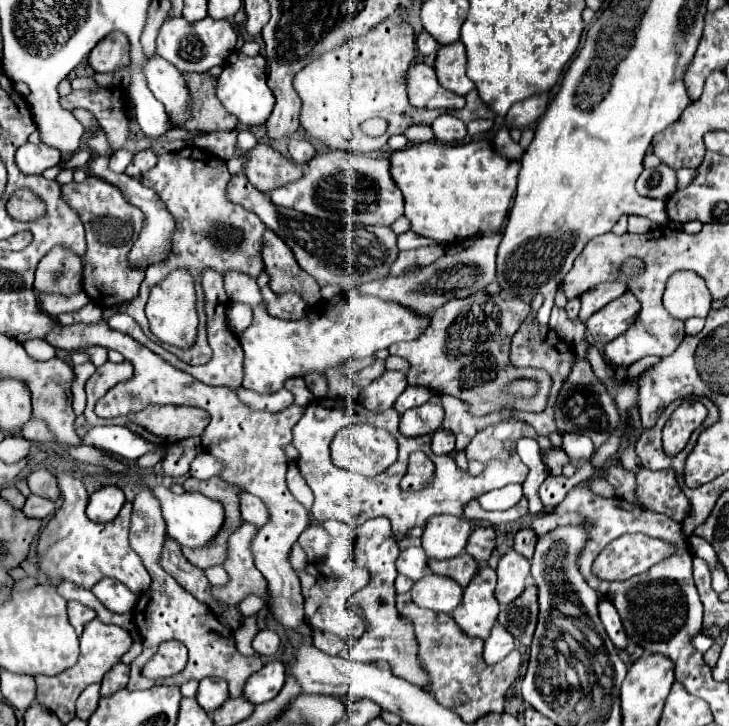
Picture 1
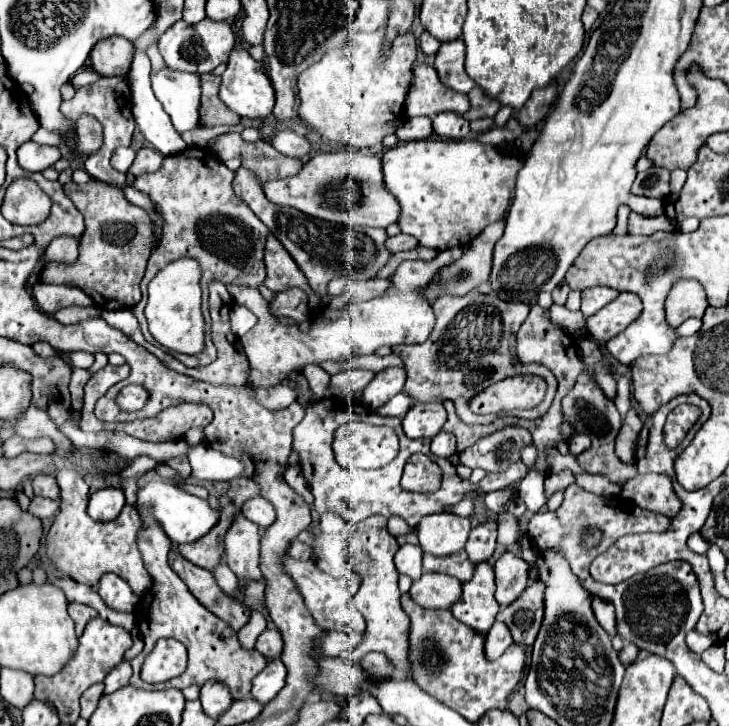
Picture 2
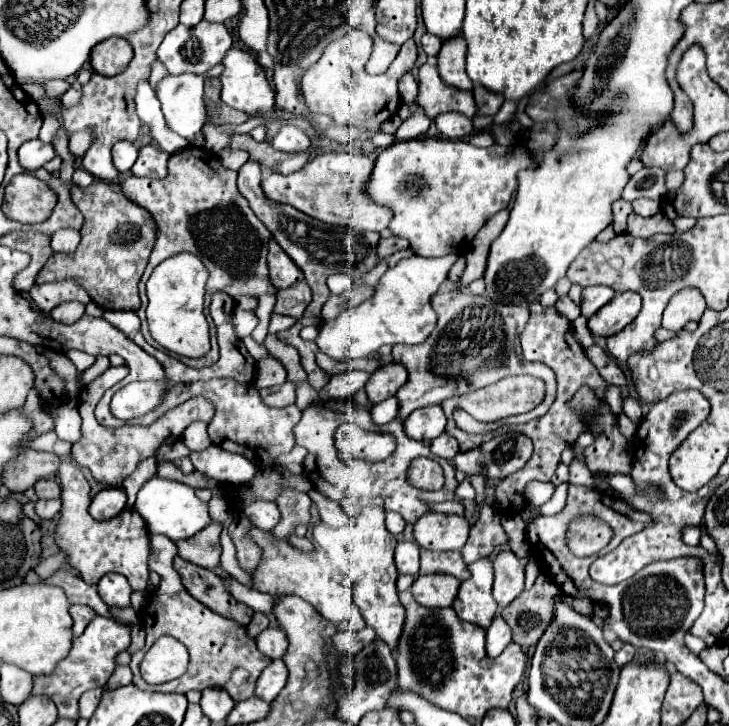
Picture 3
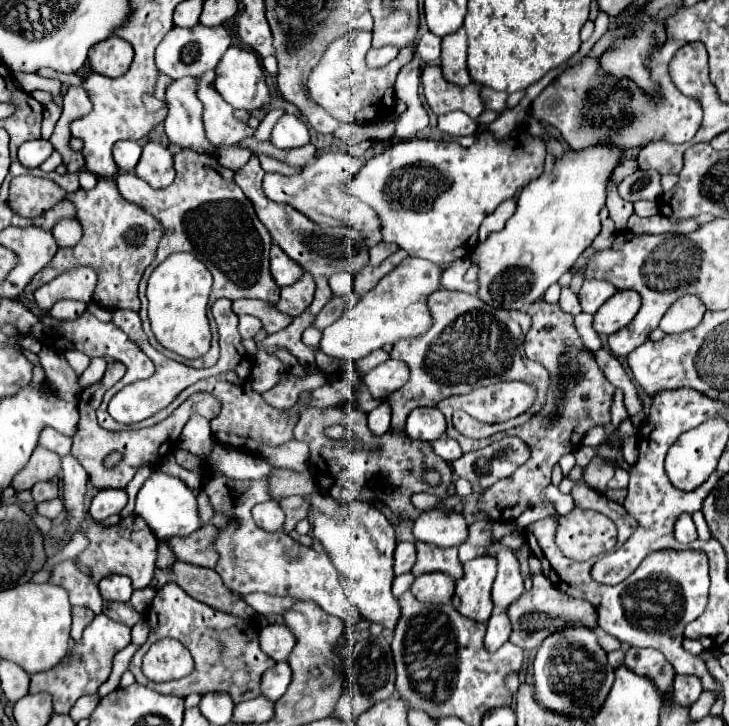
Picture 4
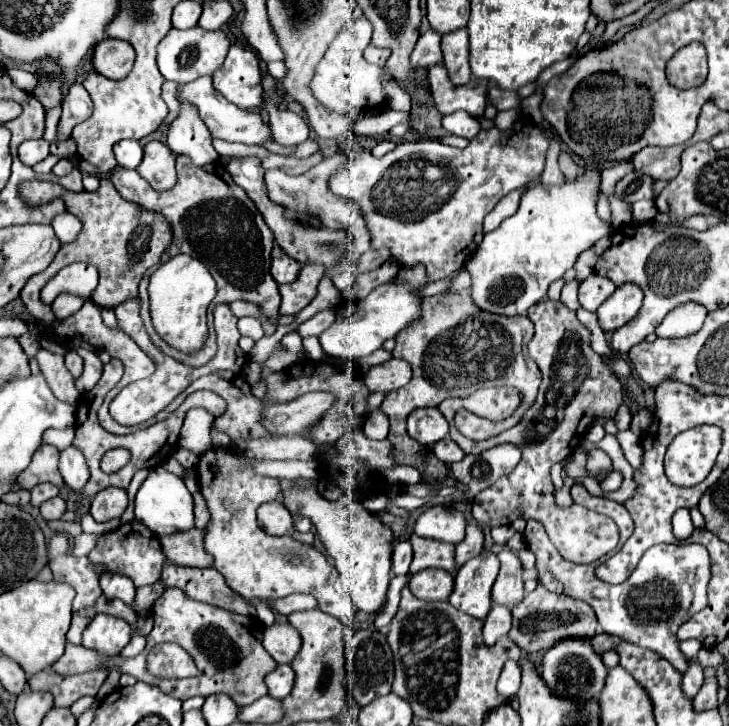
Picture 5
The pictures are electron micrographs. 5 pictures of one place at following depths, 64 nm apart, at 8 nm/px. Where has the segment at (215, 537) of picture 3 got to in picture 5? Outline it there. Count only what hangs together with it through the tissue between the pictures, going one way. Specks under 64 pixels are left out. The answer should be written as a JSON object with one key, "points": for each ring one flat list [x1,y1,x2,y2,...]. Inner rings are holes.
{"points":[[186,530,180,534,166,534,160,538,166,562,186,568,206,568,212,566,210,554,204,554,204,530]]}

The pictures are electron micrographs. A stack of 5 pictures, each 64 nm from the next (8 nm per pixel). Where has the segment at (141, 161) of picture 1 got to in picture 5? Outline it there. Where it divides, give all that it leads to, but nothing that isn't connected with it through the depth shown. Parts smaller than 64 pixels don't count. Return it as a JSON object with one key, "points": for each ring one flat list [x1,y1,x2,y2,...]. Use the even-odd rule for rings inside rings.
{"points":[[148,142,144,146,144,158,136,168,144,180,156,190,168,190,176,182,176,156,162,142]]}

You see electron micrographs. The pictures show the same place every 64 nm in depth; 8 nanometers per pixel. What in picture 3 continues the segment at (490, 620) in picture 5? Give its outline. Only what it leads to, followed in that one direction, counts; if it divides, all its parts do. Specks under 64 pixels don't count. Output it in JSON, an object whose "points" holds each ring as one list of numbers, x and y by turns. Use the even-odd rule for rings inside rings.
{"points":[[496,614,496,618,492,620,492,624,486,630,486,652,488,656,498,656,512,640,510,640,510,626,504,622,504,618,500,618,500,614]]}

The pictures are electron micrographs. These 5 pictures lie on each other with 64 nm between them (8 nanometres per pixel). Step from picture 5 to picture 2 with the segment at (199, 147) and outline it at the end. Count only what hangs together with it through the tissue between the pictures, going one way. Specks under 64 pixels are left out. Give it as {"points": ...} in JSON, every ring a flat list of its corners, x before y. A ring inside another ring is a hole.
{"points":[[164,68,152,76,152,90,164,112,170,116,176,132,188,132,200,126,200,76]]}

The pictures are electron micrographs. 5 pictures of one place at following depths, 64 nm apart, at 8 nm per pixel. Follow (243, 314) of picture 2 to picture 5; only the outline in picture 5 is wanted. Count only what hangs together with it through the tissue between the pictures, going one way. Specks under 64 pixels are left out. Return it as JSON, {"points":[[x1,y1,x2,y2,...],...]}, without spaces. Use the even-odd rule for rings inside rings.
{"points":[[240,318,238,330,242,336,250,336,252,340,260,340,264,336,264,330,262,330,262,324,258,318]]}

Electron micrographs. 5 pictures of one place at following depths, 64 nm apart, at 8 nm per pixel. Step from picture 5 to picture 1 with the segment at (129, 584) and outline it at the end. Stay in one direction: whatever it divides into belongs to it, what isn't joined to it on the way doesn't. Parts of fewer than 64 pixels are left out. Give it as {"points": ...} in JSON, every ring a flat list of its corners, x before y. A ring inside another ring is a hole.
{"points":[[102,578,92,588,92,592,108,610,112,610,116,614,132,612,138,602,138,596,132,594,132,590,128,590,122,582,118,582,114,578]]}

